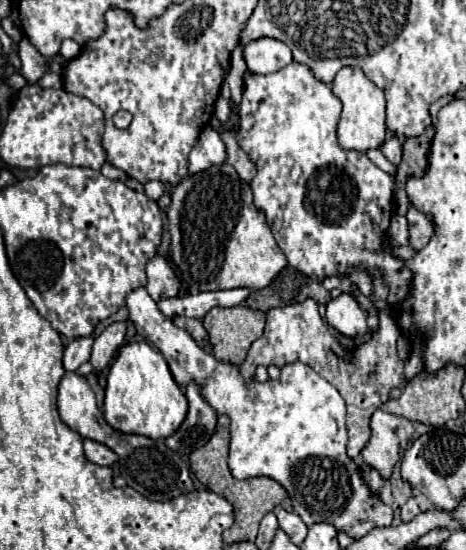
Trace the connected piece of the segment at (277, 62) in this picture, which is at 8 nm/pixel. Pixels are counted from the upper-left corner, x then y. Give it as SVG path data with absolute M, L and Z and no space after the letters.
M267 38L255 40L255 44L247 44L247 48L243 50L243 58L251 74L271 74L293 60L291 50L285 44Z

